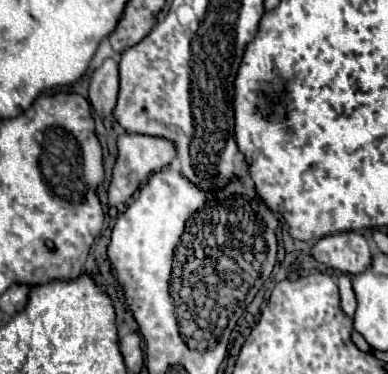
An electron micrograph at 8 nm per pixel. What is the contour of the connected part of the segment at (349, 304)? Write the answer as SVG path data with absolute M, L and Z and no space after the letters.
M342 273L338 277L338 287L340 287L340 305L342 305L342 311L352 317L354 311L356 311L356 297L354 297L354 289L352 289L352 281L350 281L350 275Z

